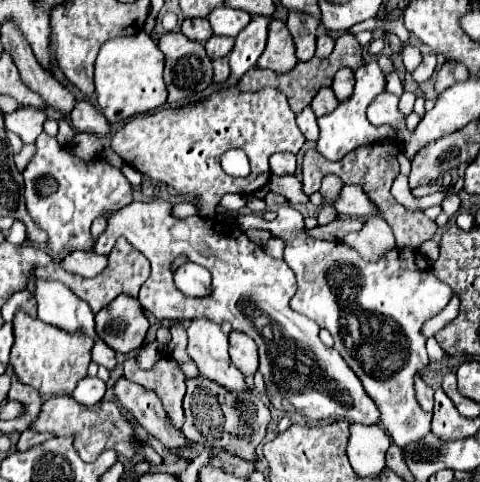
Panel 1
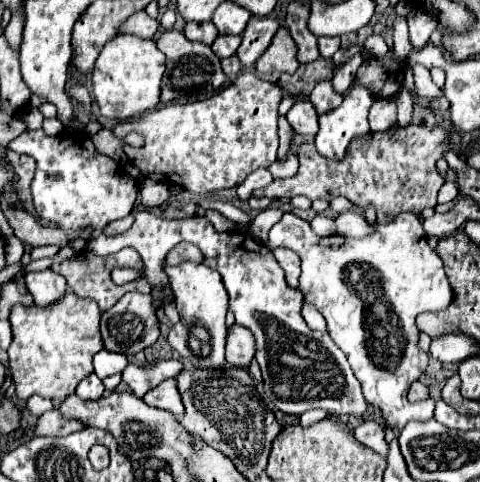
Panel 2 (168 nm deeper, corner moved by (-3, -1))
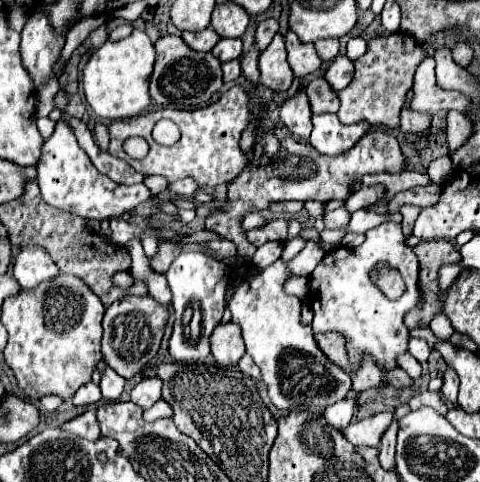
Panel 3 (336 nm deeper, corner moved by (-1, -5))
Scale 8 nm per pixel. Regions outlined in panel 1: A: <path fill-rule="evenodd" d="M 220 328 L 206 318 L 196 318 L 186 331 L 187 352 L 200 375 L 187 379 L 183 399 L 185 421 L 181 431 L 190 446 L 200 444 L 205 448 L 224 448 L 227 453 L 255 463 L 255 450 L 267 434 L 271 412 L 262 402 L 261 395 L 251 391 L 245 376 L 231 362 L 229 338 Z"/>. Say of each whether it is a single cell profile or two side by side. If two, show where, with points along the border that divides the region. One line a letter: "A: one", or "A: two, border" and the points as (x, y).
A: two, border (200, 375), (233, 393), (250, 391)

